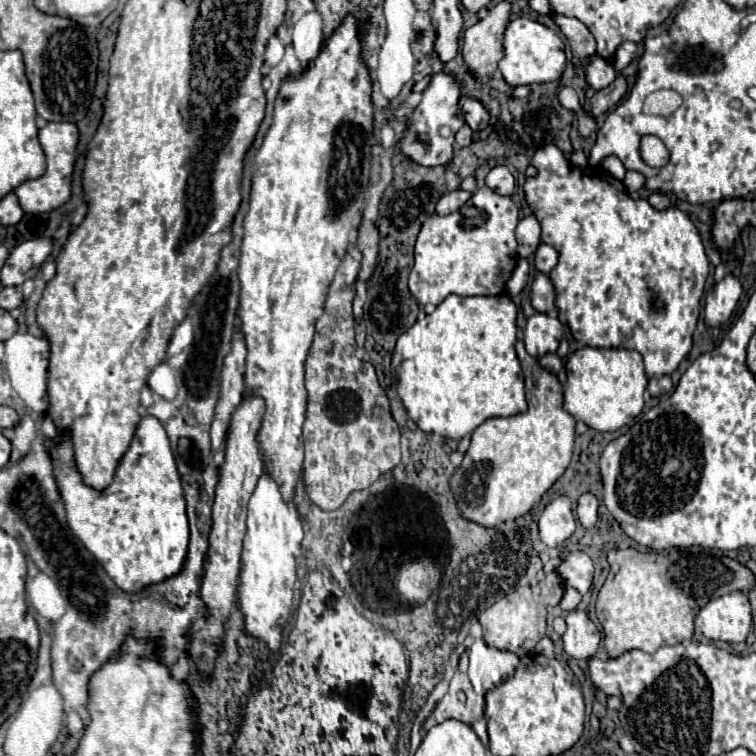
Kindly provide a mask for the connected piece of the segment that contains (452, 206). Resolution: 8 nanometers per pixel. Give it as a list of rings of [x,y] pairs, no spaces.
[[[463,189],[449,191],[449,193],[445,193],[445,195],[437,201],[437,213],[439,213],[439,215],[455,213],[469,197],[471,197],[471,193],[469,193],[469,191],[463,191]]]

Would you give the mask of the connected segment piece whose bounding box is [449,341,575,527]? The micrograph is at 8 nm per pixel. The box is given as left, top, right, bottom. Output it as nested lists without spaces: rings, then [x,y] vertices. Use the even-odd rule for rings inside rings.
[[[523,341],[517,343],[517,357],[525,375],[529,411],[513,417],[493,417],[479,425],[461,467],[449,479],[461,515],[485,527],[525,515],[565,473],[573,455],[575,419],[563,409],[563,385],[539,365],[537,357],[525,351]]]

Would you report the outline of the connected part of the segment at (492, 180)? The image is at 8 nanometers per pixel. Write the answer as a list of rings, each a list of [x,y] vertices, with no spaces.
[[[493,167],[485,179],[485,183],[499,195],[513,195],[515,189],[515,177],[507,167]]]

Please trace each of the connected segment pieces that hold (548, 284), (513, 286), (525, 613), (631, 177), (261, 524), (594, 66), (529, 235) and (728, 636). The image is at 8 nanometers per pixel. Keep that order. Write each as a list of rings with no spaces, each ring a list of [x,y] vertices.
[[[537,273],[535,281],[531,283],[531,305],[541,311],[541,313],[549,313],[555,309],[555,287],[553,281],[549,279],[549,275],[545,273]]]
[[[519,259],[519,265],[515,267],[513,277],[509,279],[507,295],[511,295],[511,297],[519,295],[523,291],[523,287],[527,285],[527,281],[529,281],[529,263],[527,263],[527,259]]]
[[[529,587],[519,589],[503,599],[499,599],[497,603],[493,603],[489,609],[485,609],[479,615],[479,621],[483,625],[483,639],[489,647],[495,649],[505,649],[505,651],[513,651],[519,657],[533,653],[537,641],[541,637],[545,637],[545,627],[547,627],[547,607],[543,601],[539,601]]]
[[[627,171],[627,175],[625,175],[625,179],[623,179],[623,183],[625,183],[625,187],[629,189],[629,191],[639,191],[643,185],[645,185],[645,175],[641,175],[641,173],[637,173],[637,171]]]
[[[263,473],[249,501],[247,535],[243,541],[241,573],[239,573],[239,607],[245,615],[247,635],[263,639],[271,651],[279,649],[281,627],[289,605],[293,601],[293,585],[297,571],[297,557],[301,555],[303,523],[295,501],[285,501],[279,483]]]
[[[595,55],[591,57],[591,63],[585,67],[585,77],[587,77],[587,83],[595,91],[599,91],[599,89],[609,87],[615,81],[617,73],[609,61],[601,61],[601,57]]]
[[[527,215],[517,225],[517,241],[519,241],[519,257],[529,257],[537,251],[541,243],[541,227],[533,215]]]
[[[733,591],[711,599],[695,619],[701,633],[713,641],[741,643],[751,631],[751,605],[745,591]]]

